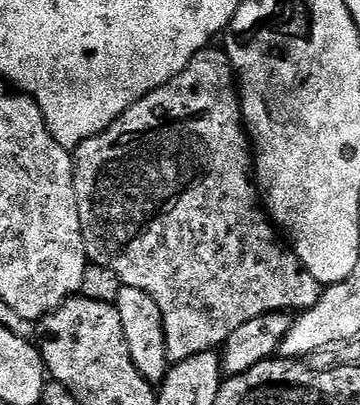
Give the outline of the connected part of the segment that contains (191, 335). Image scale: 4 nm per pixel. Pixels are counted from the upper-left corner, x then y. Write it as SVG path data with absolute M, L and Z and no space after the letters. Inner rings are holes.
M218 46L205 48L188 62L188 66L176 78L164 86L152 90L140 98L131 108L124 110L108 130L85 140L73 149L74 185L78 195L80 226L86 247L86 258L90 264L110 268L120 282L127 288L144 290L160 306L162 325L166 331L166 353L172 362L187 360L196 354L221 349L226 339L244 322L252 322L261 316L270 316L274 312L301 314L316 306L321 298L324 286L303 266L294 250L280 235L279 229L272 223L265 207L260 203L260 193L254 175L254 153L246 126L242 122L242 105L236 87L234 67L228 54Z

